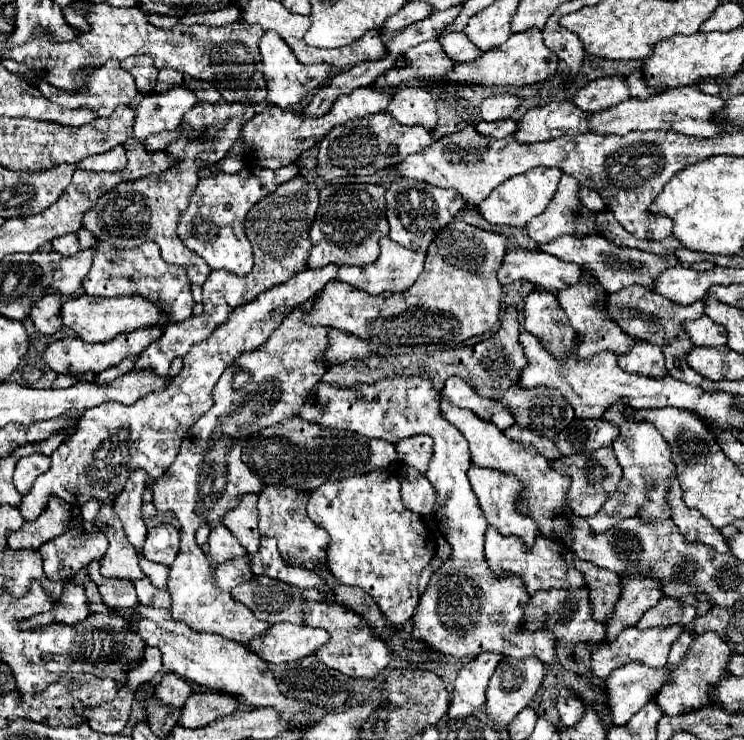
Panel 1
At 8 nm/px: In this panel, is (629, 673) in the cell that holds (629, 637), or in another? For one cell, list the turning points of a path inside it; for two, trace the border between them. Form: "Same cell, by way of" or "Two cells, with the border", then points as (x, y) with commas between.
Two cells, with the border (605, 681), (608, 679), (608, 676), (611, 676), (613, 671), (616, 671), (616, 668), (620, 668), (624, 664), (640, 663), (650, 668), (657, 668)

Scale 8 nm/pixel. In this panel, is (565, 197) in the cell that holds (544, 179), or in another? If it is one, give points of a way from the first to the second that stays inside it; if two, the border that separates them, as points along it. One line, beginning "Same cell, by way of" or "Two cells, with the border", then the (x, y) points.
Two cells, with the border (525, 228), (532, 218), (539, 216), (548, 207), (563, 175)

